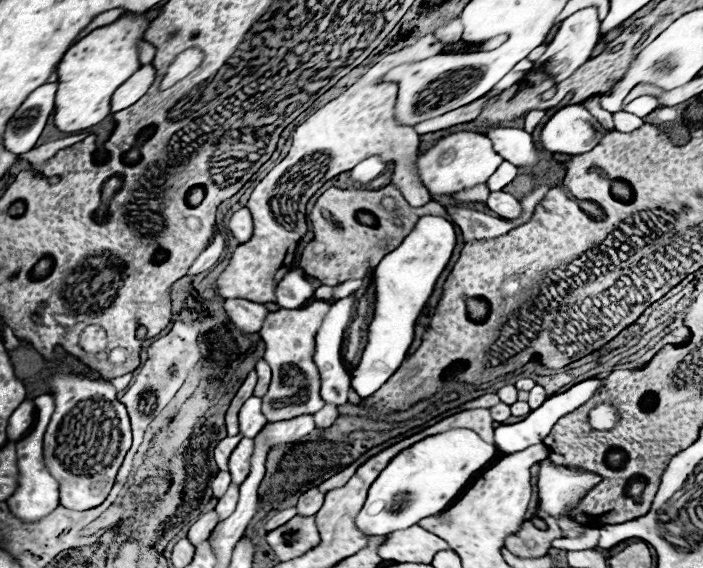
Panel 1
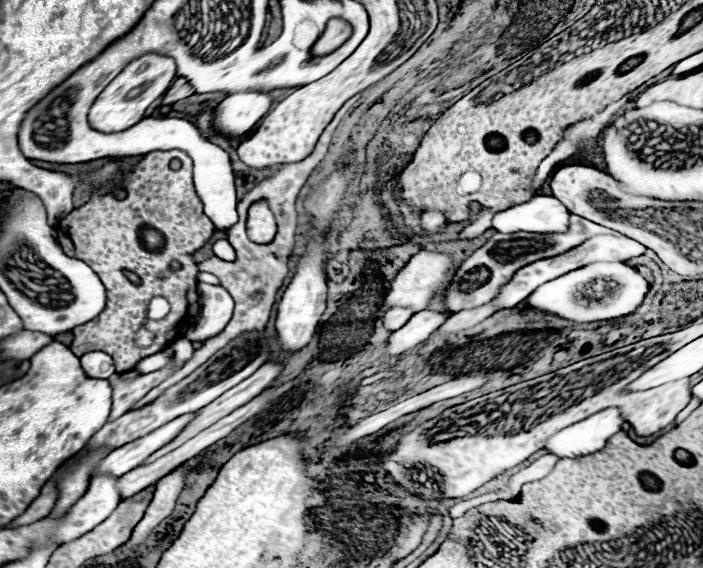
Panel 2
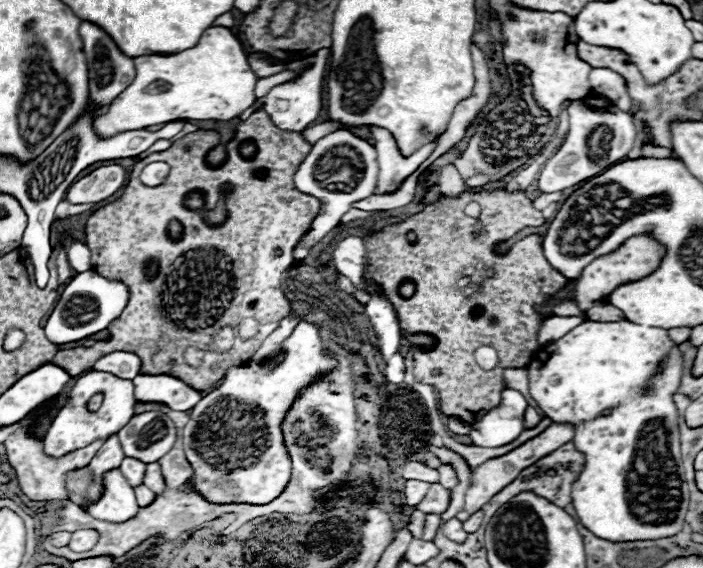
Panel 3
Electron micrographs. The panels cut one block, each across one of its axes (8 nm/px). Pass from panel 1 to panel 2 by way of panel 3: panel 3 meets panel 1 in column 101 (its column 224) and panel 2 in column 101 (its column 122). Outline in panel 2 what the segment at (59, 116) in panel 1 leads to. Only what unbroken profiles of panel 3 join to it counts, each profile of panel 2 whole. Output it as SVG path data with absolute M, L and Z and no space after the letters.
M144 54L142 58L128 62L128 66L114 78L114 82L110 82L102 90L102 94L90 106L90 112L88 112L90 126L100 132L122 132L134 126L144 118L146 108L168 90L174 78L176 78L176 62L168 56Z

